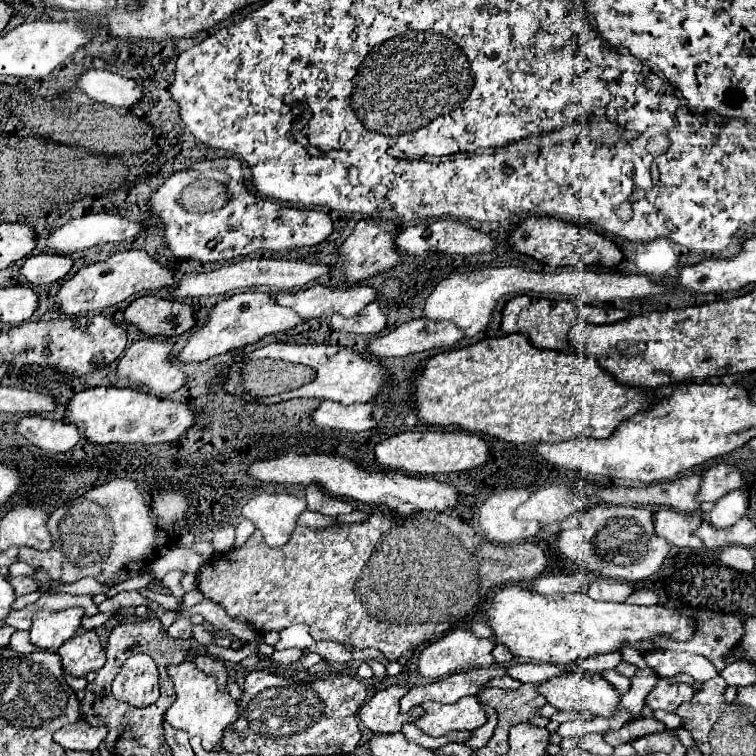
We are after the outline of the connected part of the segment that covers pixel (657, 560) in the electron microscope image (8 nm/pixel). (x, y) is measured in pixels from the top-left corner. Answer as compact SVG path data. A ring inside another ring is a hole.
M595 506L581 516L577 528L561 530L557 544L575 564L585 566L597 576L619 582L649 578L661 568L669 552L669 544L663 538L657 538L653 530L653 514L643 506Z

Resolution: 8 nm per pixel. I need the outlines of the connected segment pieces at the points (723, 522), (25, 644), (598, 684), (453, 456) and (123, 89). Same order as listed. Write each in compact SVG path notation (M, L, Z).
M733 490L715 502L713 510L709 512L709 522L715 528L729 528L739 518L745 516L745 510L747 510L747 498L743 490Z
M17 630L17 632L13 634L9 648L17 650L17 652L21 652L21 654L29 654L29 652L37 650L37 648L31 644L31 640L29 640L29 634L27 634L27 632L23 632L23 630Z
M567 672L553 676L539 684L537 692L547 698L557 710L581 710L587 708L595 716L611 716L611 710L619 706L617 690L593 672Z
M421 430L421 432L403 432L387 438L375 448L377 462L391 470L399 470L413 476L429 474L451 474L459 470L469 470L481 466L489 458L487 442L477 434L467 432L443 432L443 430Z
M89 70L77 84L89 98L117 108L133 106L143 98L143 86L131 78L123 78L107 70Z

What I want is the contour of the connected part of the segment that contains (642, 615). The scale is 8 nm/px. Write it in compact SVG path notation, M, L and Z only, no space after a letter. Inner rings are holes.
M519 584L499 588L487 608L487 626L499 644L509 648L513 656L531 662L571 664L579 658L613 652L617 644L629 642L631 646L651 640L655 636L671 636L673 640L687 640L693 636L695 622L667 606L631 606L591 600L585 592L565 596L543 596Z

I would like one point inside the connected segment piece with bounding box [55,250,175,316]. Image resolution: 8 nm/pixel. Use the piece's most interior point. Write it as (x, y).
(104, 284)

